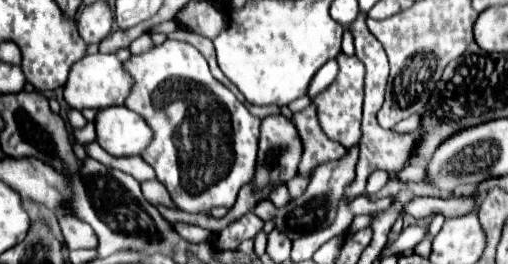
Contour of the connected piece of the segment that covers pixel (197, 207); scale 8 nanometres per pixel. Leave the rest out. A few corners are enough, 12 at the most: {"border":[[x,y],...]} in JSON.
{"border":[[165,40],[123,68],[173,204],[231,208],[261,120]]}

